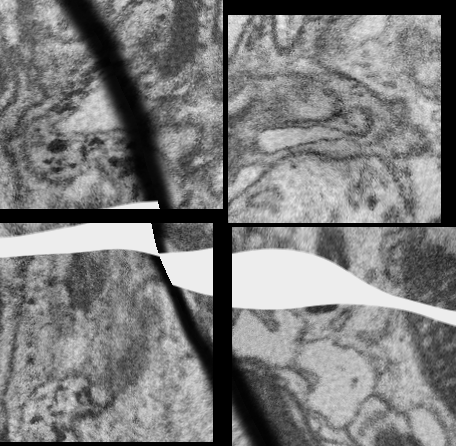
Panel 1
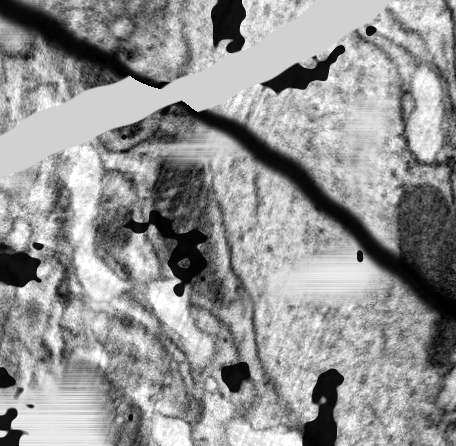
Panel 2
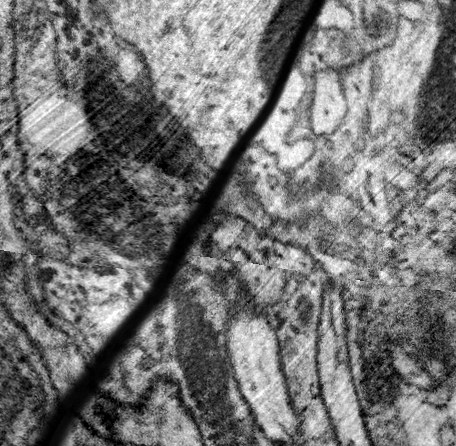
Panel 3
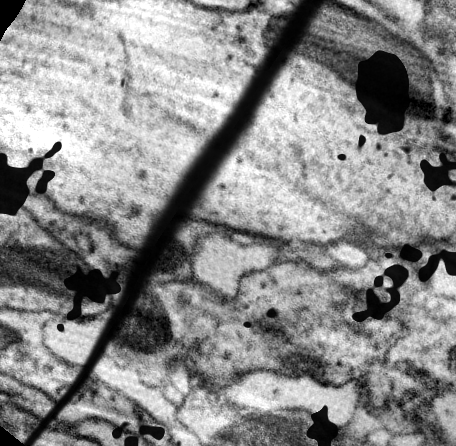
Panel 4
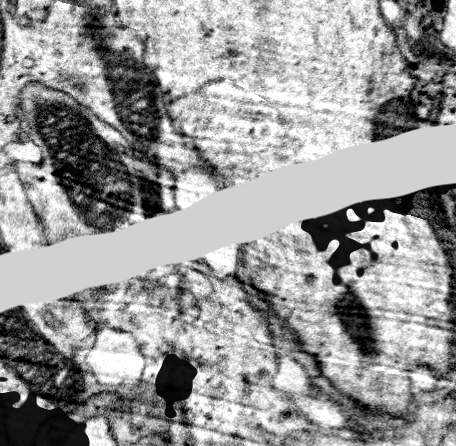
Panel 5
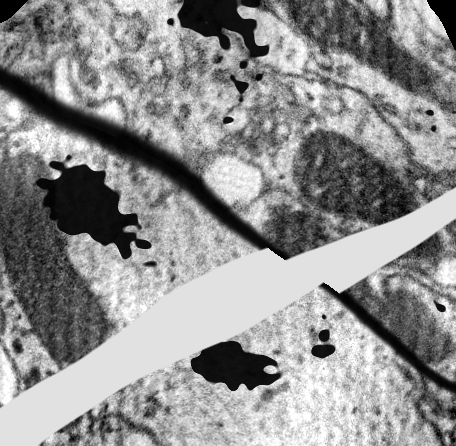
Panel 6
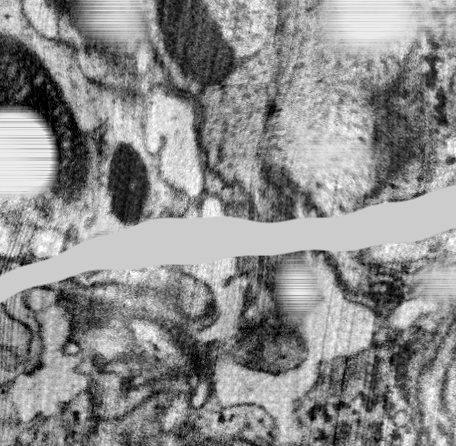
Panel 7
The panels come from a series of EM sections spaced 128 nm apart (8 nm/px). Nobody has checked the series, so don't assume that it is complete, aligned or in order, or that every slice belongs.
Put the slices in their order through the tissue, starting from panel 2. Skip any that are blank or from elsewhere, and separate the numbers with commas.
2, 4, 6, 5, 7, 1, 3

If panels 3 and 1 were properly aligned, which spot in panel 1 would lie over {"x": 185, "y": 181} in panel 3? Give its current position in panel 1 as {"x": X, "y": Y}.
{"x": 151, "y": 293}

